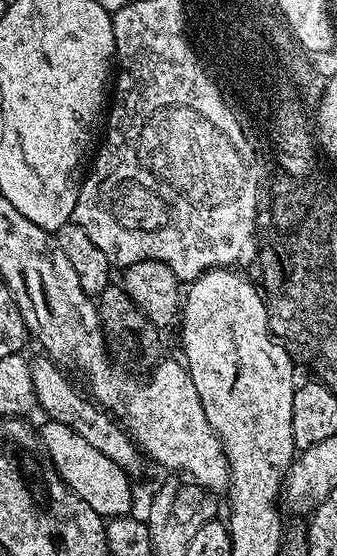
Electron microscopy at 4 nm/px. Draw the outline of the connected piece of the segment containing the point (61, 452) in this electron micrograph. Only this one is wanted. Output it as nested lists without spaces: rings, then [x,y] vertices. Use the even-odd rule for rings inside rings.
[[[46,420],[45,426],[40,426],[39,436],[43,446],[43,452],[51,459],[53,468],[61,477],[62,483],[75,495],[79,495],[79,499],[83,499],[91,507],[91,511],[95,511],[103,519],[112,519],[115,517],[126,516],[130,512],[129,509],[133,505],[133,489],[129,486],[131,481],[130,474],[124,473],[119,467],[119,463],[111,463],[111,459],[107,459],[107,455],[103,455],[103,451],[91,447],[91,443],[87,443],[87,439],[83,439],[83,435],[79,435],[76,431],[71,431],[71,427],[63,427],[63,423],[58,421]]]

